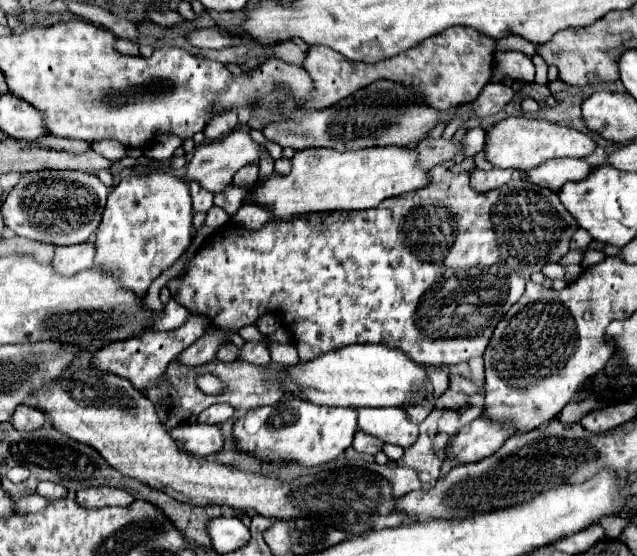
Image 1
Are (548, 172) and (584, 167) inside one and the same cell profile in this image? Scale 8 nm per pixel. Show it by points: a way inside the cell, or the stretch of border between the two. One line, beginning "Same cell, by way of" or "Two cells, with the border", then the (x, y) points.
Same cell, by way of (566, 168)

